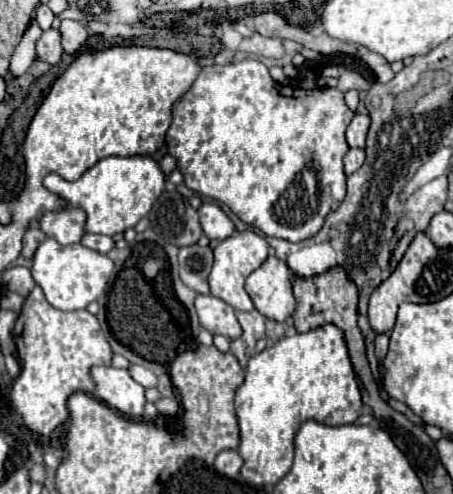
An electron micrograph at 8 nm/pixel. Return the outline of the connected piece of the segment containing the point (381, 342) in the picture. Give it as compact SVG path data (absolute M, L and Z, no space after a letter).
M379 333L379 335L375 337L375 355L377 355L379 361L385 359L385 355L387 355L387 345L389 345L389 333Z

